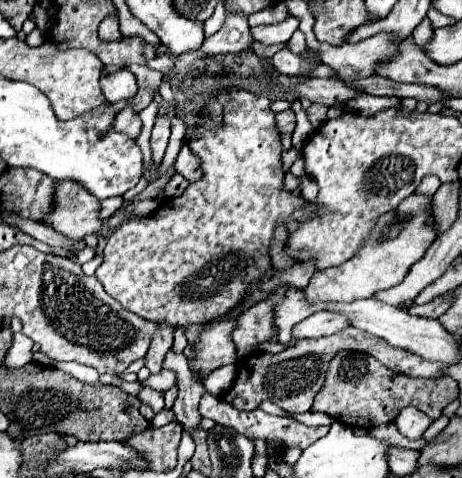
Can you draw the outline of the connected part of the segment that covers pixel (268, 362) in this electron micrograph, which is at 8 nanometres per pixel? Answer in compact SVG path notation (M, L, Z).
M349 326L329 337L299 339L293 347L287 347L277 355L255 351L247 357L241 357L237 361L237 377L233 381L233 387L229 393L227 391L223 393L223 399L241 411L253 411L261 405L261 401L273 401L275 405L279 405L289 413L305 413L311 409L317 391L325 383L331 359L341 351L369 353L389 369L395 369L397 373L409 377L425 377L425 379L439 377L441 369L445 369L445 365L437 365L435 361L425 361L423 357L413 357L411 353L393 349L389 343L381 341L379 337L373 337L369 333Z

